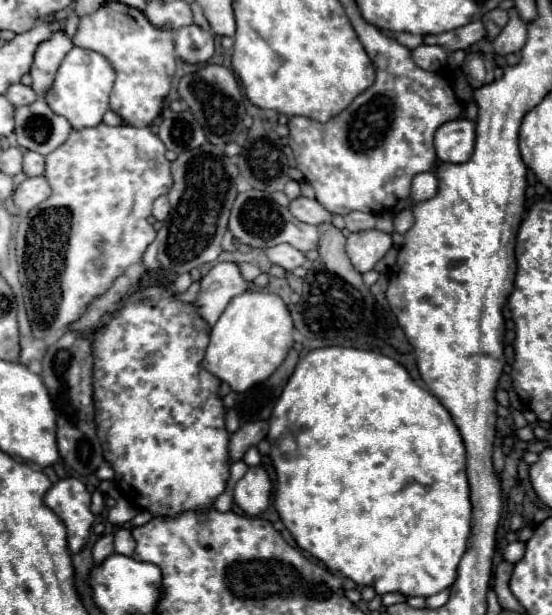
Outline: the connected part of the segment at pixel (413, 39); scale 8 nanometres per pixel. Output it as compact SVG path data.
M400 32L400 34L396 36L396 40L398 40L402 46L408 46L410 50L414 50L416 46L422 44L424 36L420 36L420 34L410 34L410 32Z

